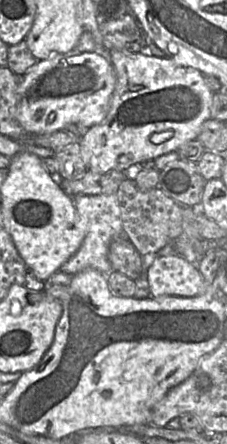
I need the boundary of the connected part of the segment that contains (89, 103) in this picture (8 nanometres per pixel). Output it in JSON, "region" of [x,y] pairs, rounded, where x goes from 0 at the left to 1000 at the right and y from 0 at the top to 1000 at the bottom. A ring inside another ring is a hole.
{"region":[[[317,115],[229,124],[163,137],[88,173],[70,268],[115,297],[150,304],[220,302],[308,279],[388,291],[463,268],[507,189],[502,153],[467,122]]]}

